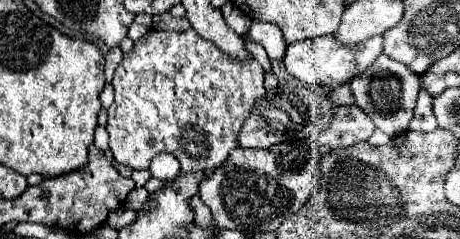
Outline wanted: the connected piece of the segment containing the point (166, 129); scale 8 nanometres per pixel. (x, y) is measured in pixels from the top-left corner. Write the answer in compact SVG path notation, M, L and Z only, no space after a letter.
M194 29L188 31L148 31L144 37L140 37L134 43L134 49L130 53L124 55L122 63L116 67L114 73L114 93L116 99L114 103L108 107L108 123L106 129L110 133L110 149L114 153L114 159L122 165L128 165L132 169L150 169L150 161L152 157L156 157L158 153L170 153L180 161L182 171L214 171L218 165L222 165L226 161L226 157L230 155L230 151L234 147L238 147L238 131L242 127L242 123L246 121L246 115L250 115L250 109L254 107L254 103L266 95L266 87L264 87L264 69L260 67L260 63L256 59L234 59L232 55L226 55L222 49L214 47L214 43L210 43L208 39L202 39Z

